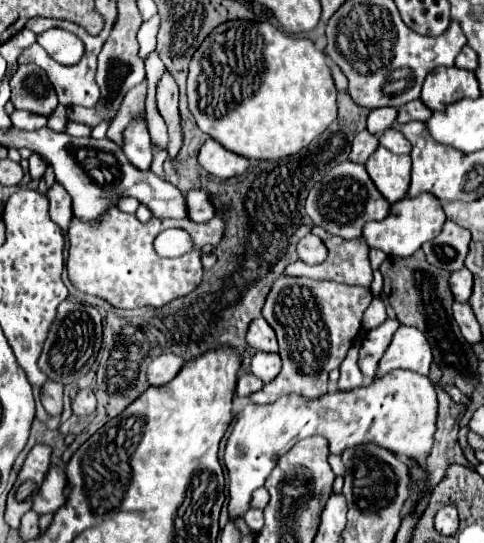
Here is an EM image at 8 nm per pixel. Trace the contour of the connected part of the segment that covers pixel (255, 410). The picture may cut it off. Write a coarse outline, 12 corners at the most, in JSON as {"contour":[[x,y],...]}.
{"contour":[[406,369],[248,403],[224,453],[230,519],[304,437],[422,461],[438,401]]}

